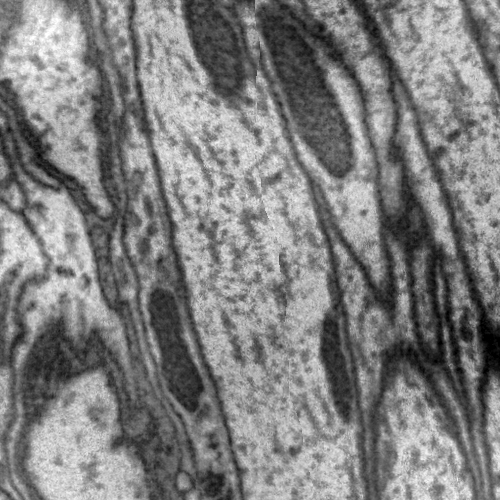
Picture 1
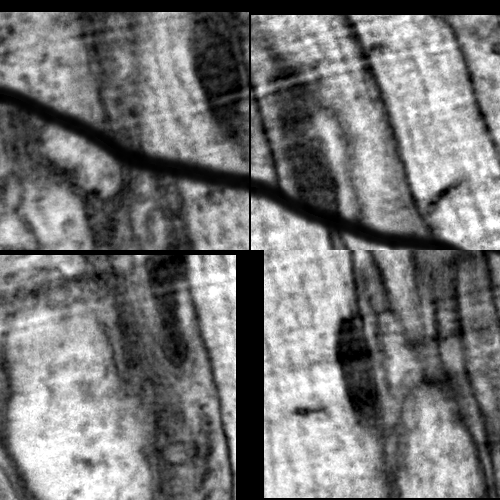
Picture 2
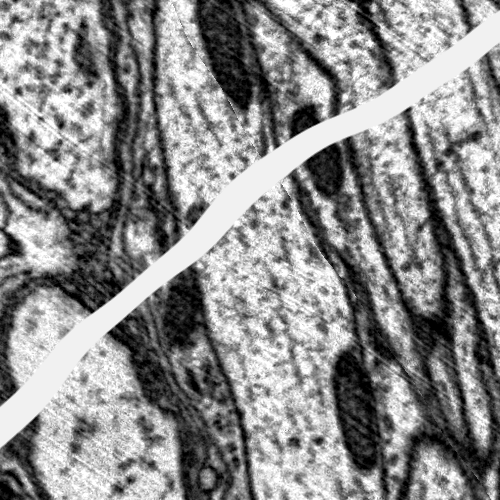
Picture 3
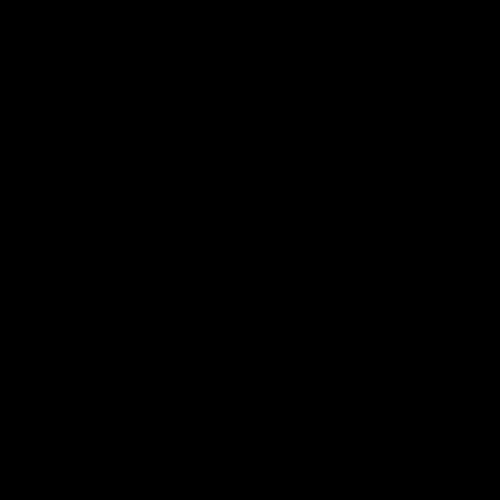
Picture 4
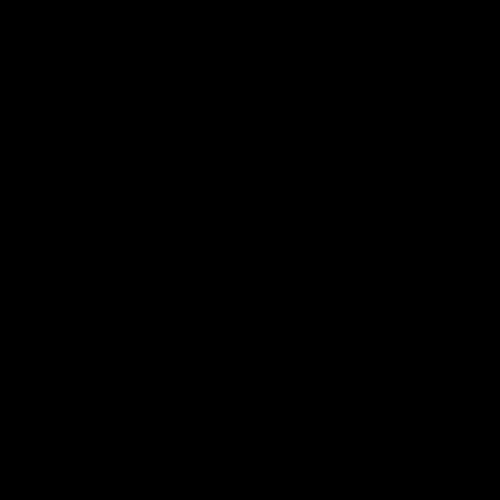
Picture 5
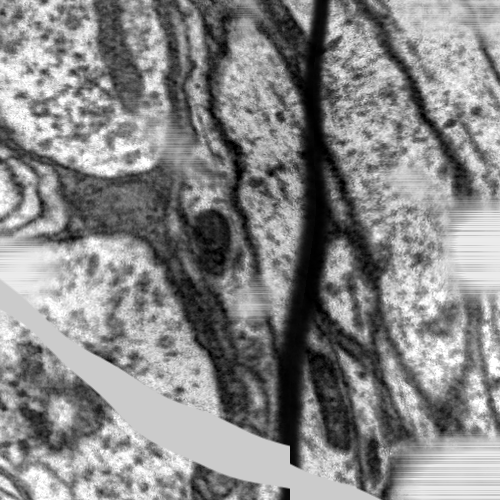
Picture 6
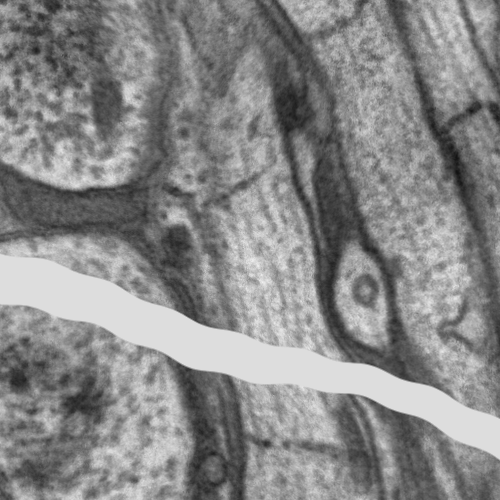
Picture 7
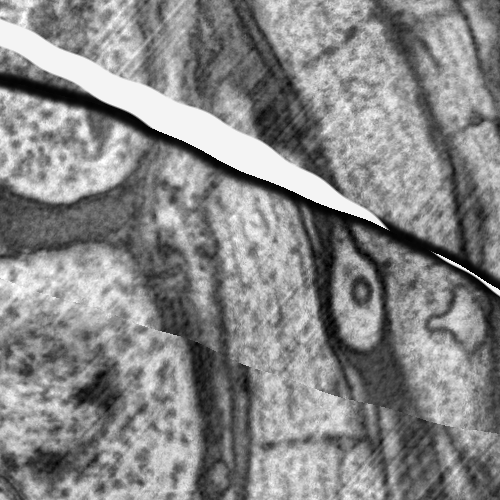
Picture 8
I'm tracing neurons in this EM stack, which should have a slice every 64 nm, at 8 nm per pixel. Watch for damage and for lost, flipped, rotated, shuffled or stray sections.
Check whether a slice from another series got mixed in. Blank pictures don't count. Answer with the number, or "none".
none

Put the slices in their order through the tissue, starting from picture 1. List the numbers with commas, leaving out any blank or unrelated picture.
1, 2, 3, 6, 7, 8

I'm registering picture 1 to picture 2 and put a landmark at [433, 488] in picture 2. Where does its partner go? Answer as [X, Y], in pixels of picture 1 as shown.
[421, 494]

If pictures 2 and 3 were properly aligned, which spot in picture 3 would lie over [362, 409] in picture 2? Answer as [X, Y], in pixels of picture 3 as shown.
[357, 441]

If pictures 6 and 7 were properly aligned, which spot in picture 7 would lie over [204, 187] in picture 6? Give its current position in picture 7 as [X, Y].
[170, 205]

